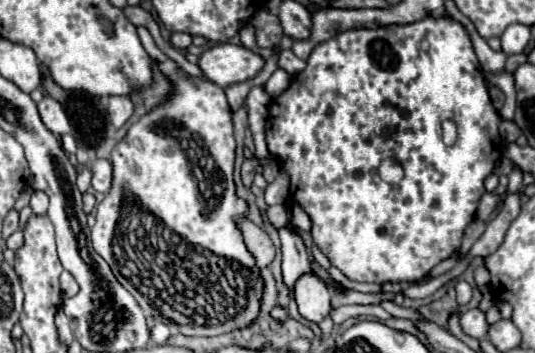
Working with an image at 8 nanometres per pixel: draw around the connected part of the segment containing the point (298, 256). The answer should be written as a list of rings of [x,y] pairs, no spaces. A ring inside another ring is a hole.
[[[285,227],[279,229],[279,237],[281,237],[281,249],[283,249],[283,283],[289,287],[289,295],[293,297],[293,287],[295,281],[303,275],[317,275],[307,259],[307,251],[303,241],[287,231]]]

